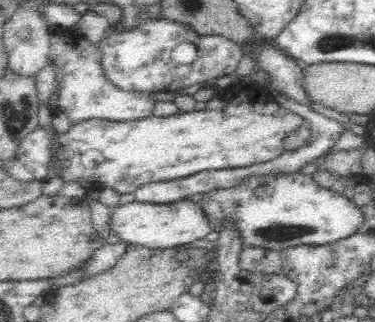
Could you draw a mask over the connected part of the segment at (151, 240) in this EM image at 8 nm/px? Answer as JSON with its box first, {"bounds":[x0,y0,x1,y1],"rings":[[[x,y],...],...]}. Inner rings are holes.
{"bounds":[110,197,215,249],"rings":[[[192,197],[176,200],[167,204],[143,204],[141,202],[130,202],[112,209],[110,229],[115,230],[121,239],[131,241],[131,244],[139,243],[147,245],[152,249],[171,248],[191,244],[197,240],[207,238],[215,227],[213,217],[205,211],[203,203],[193,201]]]}

